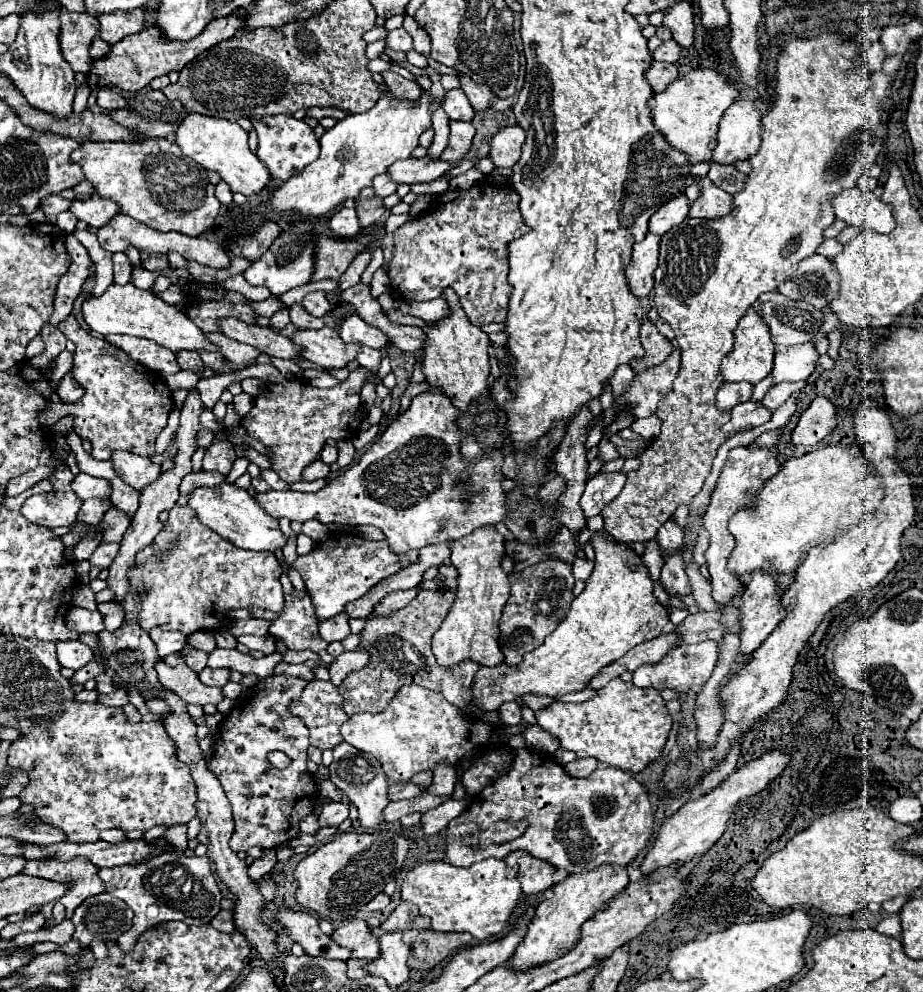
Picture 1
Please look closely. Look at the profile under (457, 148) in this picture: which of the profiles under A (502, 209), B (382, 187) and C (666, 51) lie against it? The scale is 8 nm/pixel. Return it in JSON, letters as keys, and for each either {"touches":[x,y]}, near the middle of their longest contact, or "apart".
{"A":"apart","B":"apart","C":"apart"}

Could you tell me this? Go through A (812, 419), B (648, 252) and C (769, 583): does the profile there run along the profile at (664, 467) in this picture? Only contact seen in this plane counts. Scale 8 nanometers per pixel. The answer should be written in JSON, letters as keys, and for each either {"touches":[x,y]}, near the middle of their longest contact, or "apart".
{"A":"apart","B":{"touches":[656,266]},"C":"apart"}

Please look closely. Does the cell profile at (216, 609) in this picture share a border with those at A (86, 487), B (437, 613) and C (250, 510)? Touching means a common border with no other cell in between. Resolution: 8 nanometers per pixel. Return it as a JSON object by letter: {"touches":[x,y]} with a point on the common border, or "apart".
{"A":"apart","B":"apart","C":{"touches":[223,536]}}

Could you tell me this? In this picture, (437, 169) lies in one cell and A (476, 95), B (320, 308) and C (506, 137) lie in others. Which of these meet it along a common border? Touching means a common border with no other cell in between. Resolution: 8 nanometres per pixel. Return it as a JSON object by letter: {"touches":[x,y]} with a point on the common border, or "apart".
{"A":"apart","B":"apart","C":"apart"}

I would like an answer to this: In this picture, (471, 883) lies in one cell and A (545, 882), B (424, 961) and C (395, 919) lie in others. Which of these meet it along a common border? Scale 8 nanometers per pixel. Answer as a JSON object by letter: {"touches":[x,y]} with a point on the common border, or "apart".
{"A":{"touches":[519,881]},"B":{"touches":[452,931]},"C":{"touches":[419,912]}}

